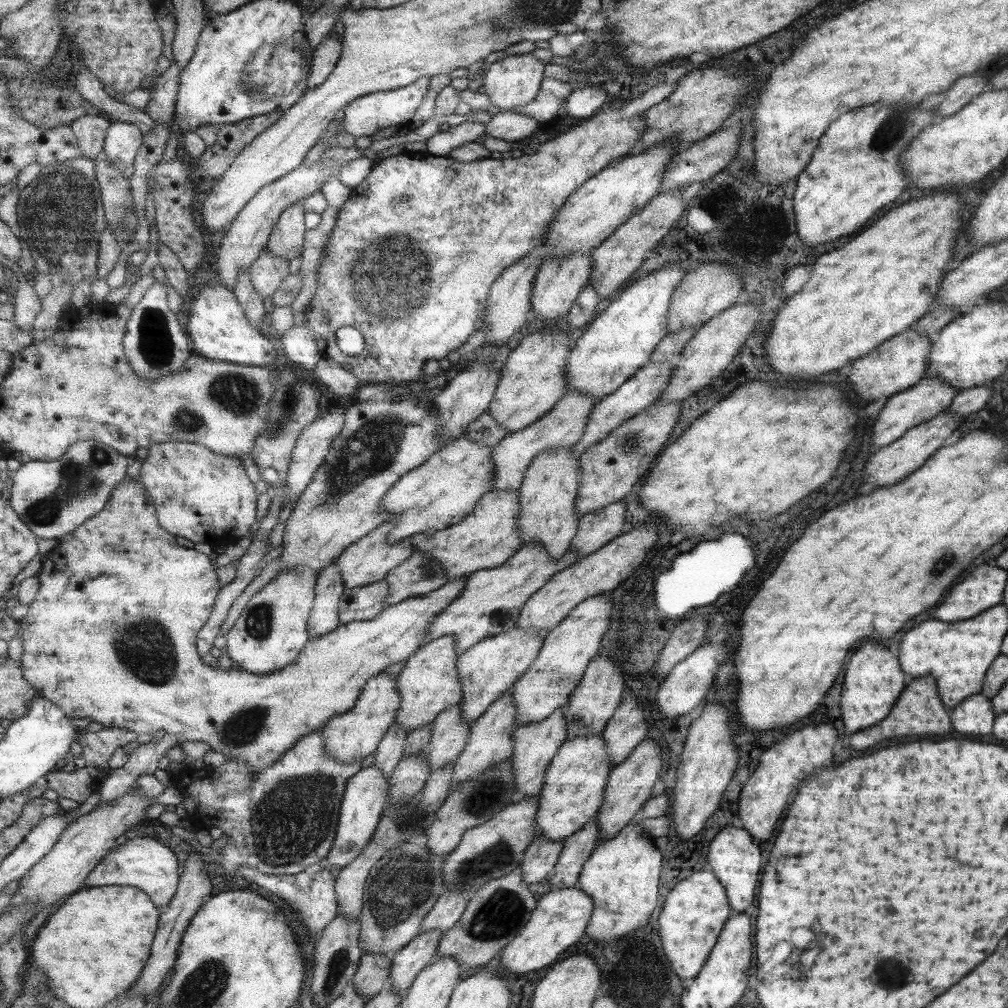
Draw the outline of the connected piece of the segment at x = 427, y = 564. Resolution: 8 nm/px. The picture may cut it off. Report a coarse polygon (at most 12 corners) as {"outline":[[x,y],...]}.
{"outline":[[414,553],[387,575],[384,607],[447,584],[443,569]]}

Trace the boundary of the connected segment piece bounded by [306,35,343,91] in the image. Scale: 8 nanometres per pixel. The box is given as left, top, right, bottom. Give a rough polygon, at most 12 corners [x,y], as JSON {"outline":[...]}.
{"outline":[[341,38],[315,49],[306,91],[331,77],[343,54]]}

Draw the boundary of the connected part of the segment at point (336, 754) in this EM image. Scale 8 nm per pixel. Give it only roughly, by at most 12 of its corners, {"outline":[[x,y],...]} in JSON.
{"outline":[[385,672],[354,709],[322,726],[328,758],[348,764],[375,752],[400,696]]}

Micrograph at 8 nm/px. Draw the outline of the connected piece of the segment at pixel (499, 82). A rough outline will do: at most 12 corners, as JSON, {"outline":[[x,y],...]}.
{"outline":[[512,54],[484,76],[491,104],[527,106],[540,92],[544,66],[534,54]]}

